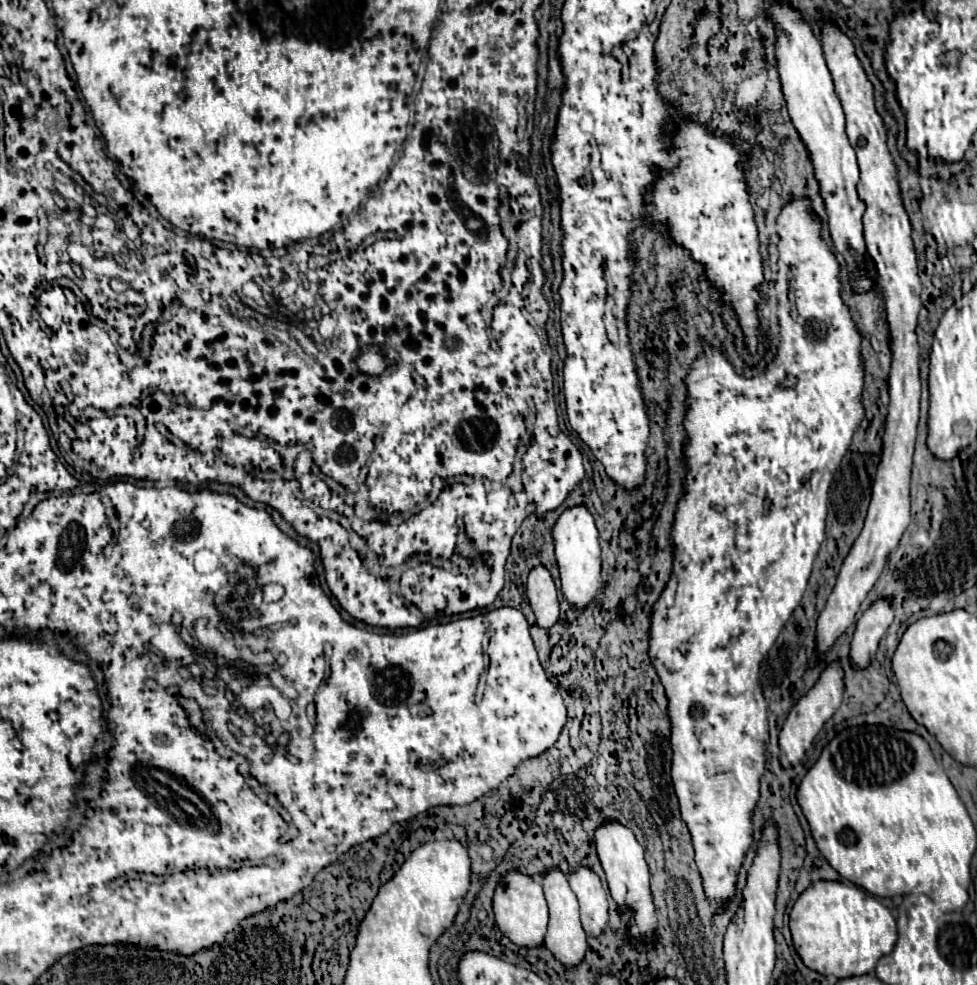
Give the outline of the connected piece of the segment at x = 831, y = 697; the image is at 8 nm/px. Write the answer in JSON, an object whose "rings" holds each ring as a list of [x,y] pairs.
{"rings":[[[832,661],[826,665],[826,669],[820,673],[818,681],[814,683],[814,687],[790,709],[788,719],[782,727],[780,733],[780,749],[782,749],[782,757],[780,763],[784,767],[796,765],[800,763],[800,759],[804,757],[806,749],[812,745],[814,737],[818,735],[818,731],[822,729],[822,725],[834,715],[834,711],[840,707],[842,703],[842,693],[844,693],[844,669],[840,665],[840,661]]]}

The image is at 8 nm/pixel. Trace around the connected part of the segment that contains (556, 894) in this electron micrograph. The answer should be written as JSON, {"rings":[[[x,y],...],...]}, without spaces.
{"rings":[[[552,867],[542,875],[542,887],[550,909],[550,923],[548,923],[548,933],[544,937],[544,945],[554,953],[554,957],[560,963],[578,965],[586,953],[586,933],[582,929],[580,915],[578,915],[578,899],[572,893],[566,875],[558,867]]]}

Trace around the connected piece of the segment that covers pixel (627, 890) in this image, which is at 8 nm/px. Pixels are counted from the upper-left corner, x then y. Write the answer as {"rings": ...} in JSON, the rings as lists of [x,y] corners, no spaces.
{"rings":[[[616,819],[602,821],[602,825],[594,831],[594,843],[596,843],[598,859],[604,867],[608,887],[610,887],[614,901],[618,903],[620,909],[632,909],[636,913],[634,925],[630,927],[628,935],[630,937],[642,937],[644,941],[652,941],[654,931],[656,931],[656,909],[654,909],[650,885],[648,885],[650,873],[648,873],[648,865],[644,861],[644,847],[638,843],[634,831]]]}

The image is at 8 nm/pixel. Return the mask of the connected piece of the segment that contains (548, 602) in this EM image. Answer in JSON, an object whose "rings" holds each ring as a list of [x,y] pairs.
{"rings":[[[538,565],[528,575],[526,595],[530,601],[530,607],[536,615],[538,627],[552,627],[558,621],[558,597],[556,597],[556,585],[544,565]]]}

